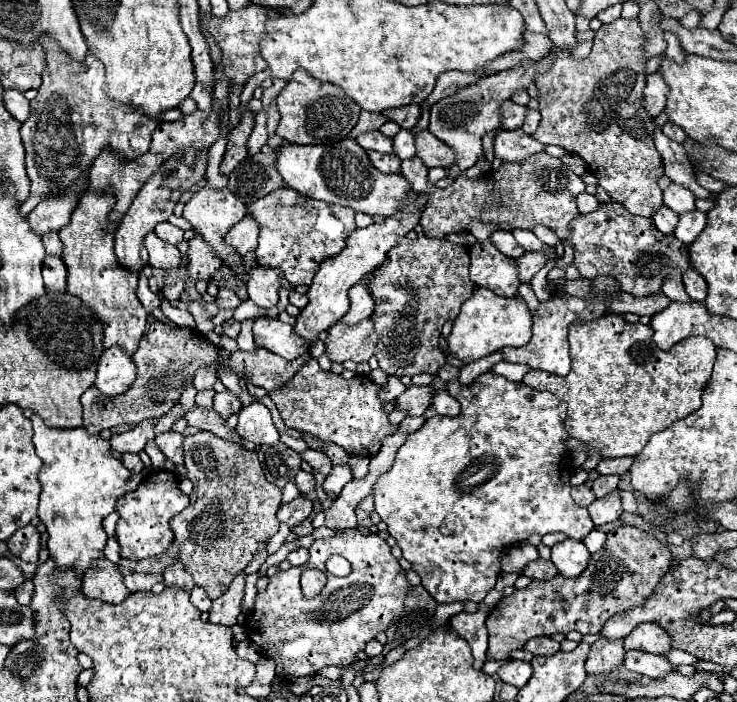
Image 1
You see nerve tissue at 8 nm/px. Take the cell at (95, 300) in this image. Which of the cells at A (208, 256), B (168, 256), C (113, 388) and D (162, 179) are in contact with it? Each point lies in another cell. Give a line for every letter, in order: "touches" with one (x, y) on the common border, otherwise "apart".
A: apart
B: apart
C: touches (120, 347)
D: touches (116, 255)

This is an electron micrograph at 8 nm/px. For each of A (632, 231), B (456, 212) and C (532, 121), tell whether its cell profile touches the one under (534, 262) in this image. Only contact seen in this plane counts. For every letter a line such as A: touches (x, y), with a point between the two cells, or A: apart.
A: apart
B: apart
C: apart

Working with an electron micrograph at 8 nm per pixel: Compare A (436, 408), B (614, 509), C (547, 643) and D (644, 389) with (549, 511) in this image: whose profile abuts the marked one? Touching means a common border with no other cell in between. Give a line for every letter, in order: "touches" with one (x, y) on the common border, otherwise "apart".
A: touches (448, 415)
B: touches (590, 517)
C: apart
D: touches (554, 396)

